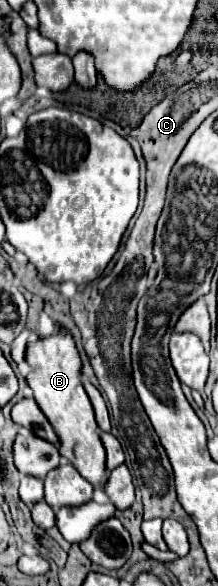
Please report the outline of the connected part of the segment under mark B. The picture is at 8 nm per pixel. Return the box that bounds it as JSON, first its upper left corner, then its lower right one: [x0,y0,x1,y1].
[25,327,105,487]

